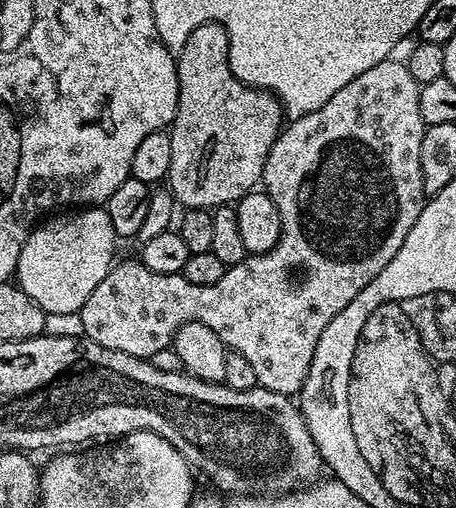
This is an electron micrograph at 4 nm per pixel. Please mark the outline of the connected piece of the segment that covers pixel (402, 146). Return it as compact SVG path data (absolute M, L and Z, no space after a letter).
M396 61L374 64L374 68L369 68L367 72L362 72L362 76L350 80L346 88L338 88L338 92L334 92L334 96L330 96L330 100L326 100L322 108L301 118L291 119L281 129L268 153L262 179L263 189L274 200L274 204L278 204L278 216L282 220L282 236L278 244L270 248L270 252L253 254L238 264L227 267L222 280L218 280L218 284L213 286L190 284L190 280L186 280L183 274L150 272L150 268L146 268L139 260L117 261L80 308L84 337L94 344L102 344L102 348L114 348L114 352L126 352L126 356L151 360L154 352L162 352L171 347L178 328L182 328L188 322L201 322L206 324L206 328L214 328L214 332L218 332L228 350L236 350L242 356L246 356L246 361L254 368L257 383L264 389L289 396L299 395L312 367L314 348L318 348L318 340L322 332L326 332L326 324L330 324L330 320L334 320L334 316L338 316L338 312L342 312L342 308L346 308L346 304L350 304L350 300L354 300L354 296L358 296L358 292L362 292L362 288L366 288L366 284L370 284L370 280L374 280L374 276L378 276L378 272L382 272L382 268L386 268L386 264L394 260L394 256L402 248L402 240L410 236L410 228L414 228L414 220L418 220L426 201L420 167L422 136L426 129L418 108L421 83L416 82L414 76L410 76L408 67L403 61Z

